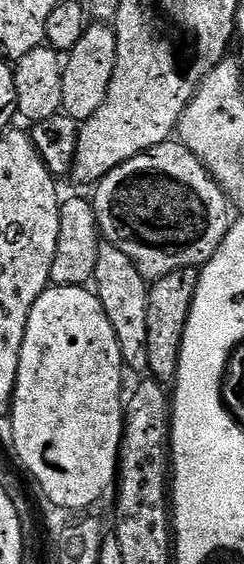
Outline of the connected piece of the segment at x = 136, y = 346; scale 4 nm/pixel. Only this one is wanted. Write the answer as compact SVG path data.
M104 243L98 251L98 267L94 267L94 292L102 303L102 311L106 311L106 319L110 319L110 327L114 327L114 335L118 335L118 347L122 351L125 370L144 375L148 373L150 363L150 342L146 327L146 307L148 306L149 282L134 267L130 255L122 255L118 247Z

